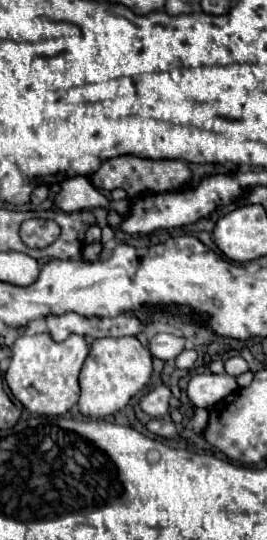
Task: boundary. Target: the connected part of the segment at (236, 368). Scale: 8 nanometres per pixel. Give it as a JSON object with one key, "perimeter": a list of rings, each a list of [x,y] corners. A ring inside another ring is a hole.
{"perimeter":[[[231,357],[225,361],[225,371],[231,375],[231,377],[239,377],[241,373],[245,373],[249,367],[247,367],[247,361],[243,357]]]}

